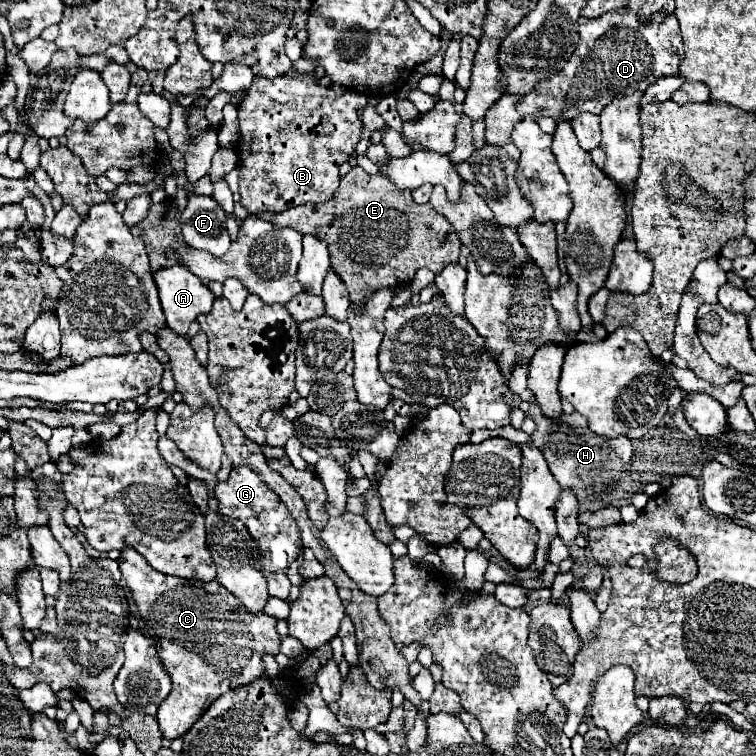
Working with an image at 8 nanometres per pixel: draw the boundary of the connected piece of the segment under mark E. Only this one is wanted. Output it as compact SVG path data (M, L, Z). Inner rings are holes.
M352 167L350 173L340 179L340 189L328 203L304 203L280 215L262 213L260 217L276 227L292 227L302 235L312 233L326 241L332 267L348 287L350 305L354 307L358 307L364 297L372 295L380 287L408 285L418 267L428 267L430 271L440 273L446 265L458 261L460 255L460 241L454 227L440 213L436 213L430 203L416 203L408 191L400 191L396 185L390 185L390 181L382 175L368 175L362 167Z

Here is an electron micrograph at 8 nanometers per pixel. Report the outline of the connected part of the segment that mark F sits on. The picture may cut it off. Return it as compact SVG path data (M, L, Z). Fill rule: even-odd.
M190 193L186 209L182 211L184 241L194 249L220 257L230 247L230 235L224 221L226 213L212 197Z

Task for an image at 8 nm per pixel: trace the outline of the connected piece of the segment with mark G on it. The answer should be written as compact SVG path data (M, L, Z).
M234 467L230 477L214 487L214 495L218 499L218 513L240 519L246 529L250 531L252 539L258 545L260 551L260 571L268 581L268 589L272 597L286 599L290 591L290 581L286 579L286 571L290 567L290 561L294 561L302 551L302 541L298 533L298 525L286 505L282 505L280 497L266 487L266 483L246 467Z

